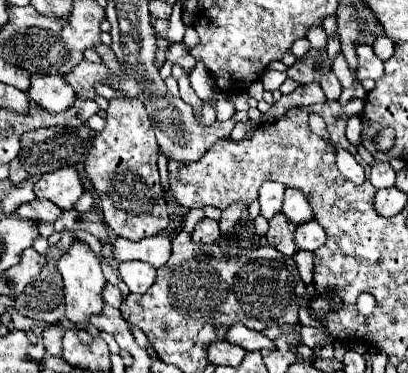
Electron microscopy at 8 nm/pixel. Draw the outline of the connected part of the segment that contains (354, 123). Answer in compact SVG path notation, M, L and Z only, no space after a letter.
M353 115L353 117L349 117L349 121L347 121L347 139L349 139L349 143L351 145L359 145L359 141L361 141L361 119L357 117L357 115Z

